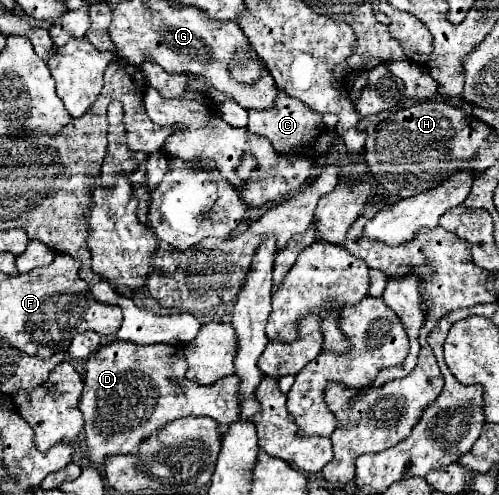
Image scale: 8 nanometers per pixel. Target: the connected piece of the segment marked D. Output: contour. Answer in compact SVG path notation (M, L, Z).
M112 341L86 361L84 391L78 409L84 415L84 433L90 461L100 467L106 455L136 453L138 445L156 429L180 417L212 417L230 425L240 417L236 397L236 375L202 387L186 379L188 363L178 345L134 345Z

